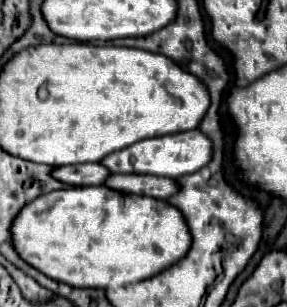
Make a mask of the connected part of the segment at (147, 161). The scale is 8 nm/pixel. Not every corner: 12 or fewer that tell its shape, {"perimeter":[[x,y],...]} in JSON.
{"perimeter":[[199,130],[143,140],[101,164],[179,178],[211,162]]}

